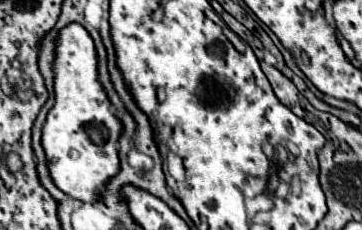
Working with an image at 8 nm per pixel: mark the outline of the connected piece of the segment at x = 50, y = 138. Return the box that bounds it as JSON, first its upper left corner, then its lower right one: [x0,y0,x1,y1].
[42,23,122,203]

